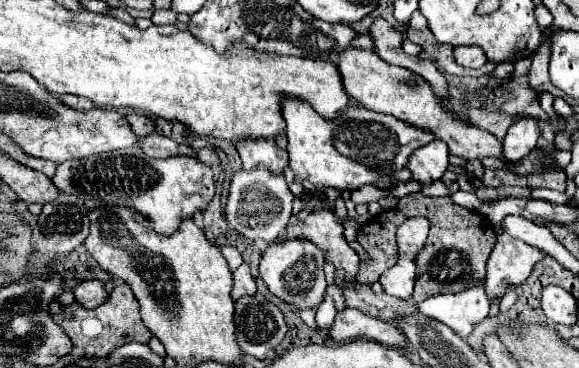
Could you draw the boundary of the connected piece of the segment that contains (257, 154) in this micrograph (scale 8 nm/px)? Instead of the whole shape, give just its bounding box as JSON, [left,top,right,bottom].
[236,138,288,174]

